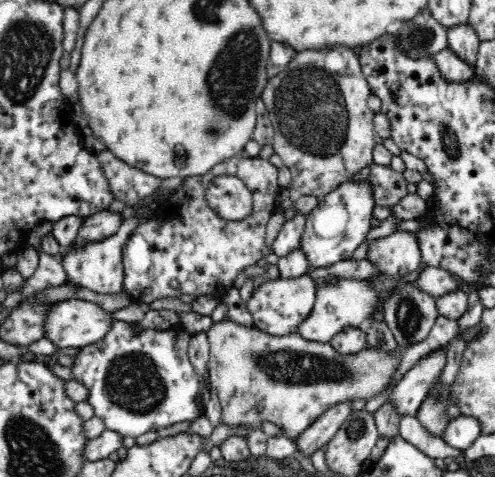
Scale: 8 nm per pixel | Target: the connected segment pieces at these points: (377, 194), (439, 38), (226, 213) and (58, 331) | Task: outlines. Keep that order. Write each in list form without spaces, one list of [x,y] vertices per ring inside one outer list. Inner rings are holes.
[[[372,164],[368,182],[372,187],[374,206],[391,209],[409,193],[402,172],[392,169],[390,165]]]
[[[420,8],[410,20],[402,20],[392,36],[398,38],[402,51],[412,59],[434,58],[447,44],[447,31],[434,19],[428,8]]]
[[[236,175],[214,178],[206,190],[207,206],[227,222],[242,222],[253,211],[253,194]]]
[[[64,300],[48,306],[46,318],[44,318],[44,336],[42,337],[50,340],[59,349],[80,349],[104,338],[104,334],[108,333],[113,321],[112,313],[108,313],[92,302]]]

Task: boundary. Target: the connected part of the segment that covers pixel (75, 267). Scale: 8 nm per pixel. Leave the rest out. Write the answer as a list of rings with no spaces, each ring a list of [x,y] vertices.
[[[128,218],[121,222],[118,231],[106,240],[88,244],[86,248],[80,248],[78,252],[68,252],[64,256],[63,266],[70,283],[76,287],[87,288],[100,296],[107,295],[109,297],[113,294],[118,295],[126,292],[124,289],[123,249],[131,233],[143,221],[143,219]]]

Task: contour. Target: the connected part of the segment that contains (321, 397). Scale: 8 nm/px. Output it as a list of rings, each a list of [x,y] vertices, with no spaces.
[[[227,319],[225,321],[220,321],[220,322],[214,322],[212,327],[207,331],[207,335],[208,335],[209,345],[210,345],[208,375],[211,381],[210,384],[211,386],[214,387],[214,391],[216,391],[216,394],[220,401],[220,406],[222,410],[221,422],[224,423],[224,425],[228,425],[228,427],[234,427],[234,429],[236,427],[242,427],[242,429],[246,431],[246,436],[242,436],[244,437],[244,439],[246,439],[247,436],[252,431],[255,431],[256,429],[261,429],[262,423],[268,421],[268,422],[273,422],[274,424],[280,426],[280,428],[282,428],[283,430],[283,434],[286,437],[295,440],[298,436],[300,436],[300,434],[303,434],[304,430],[306,430],[315,420],[318,420],[326,411],[329,411],[330,409],[334,408],[338,403],[343,403],[344,401],[354,401],[354,400],[363,400],[364,402],[366,402],[369,401],[371,398],[374,398],[378,393],[383,393],[388,389],[390,389],[391,392],[391,390],[396,386],[396,384],[398,384],[398,383],[394,383],[394,380],[396,380],[396,374],[398,374],[398,370],[400,370],[400,366],[402,366],[402,358],[404,358],[403,349],[400,347],[398,348],[398,350],[395,350],[395,348],[394,350],[384,350],[383,348],[379,348],[379,346],[370,346],[369,344],[364,346],[362,350],[358,350],[358,352],[354,352],[354,354],[340,354],[329,342],[314,342],[312,340],[306,340],[299,332],[294,334],[287,334],[286,336],[274,336],[273,334],[268,334],[267,332],[264,332],[256,328],[255,326],[249,327],[246,325],[241,325],[240,323],[231,321],[230,319]]]

